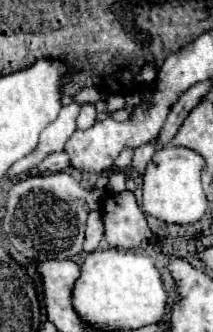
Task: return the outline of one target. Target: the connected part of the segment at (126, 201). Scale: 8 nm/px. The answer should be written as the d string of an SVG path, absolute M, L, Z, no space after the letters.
M132 192L110 196L104 200L104 236L112 248L136 248L142 240L150 240L146 216L136 204Z

